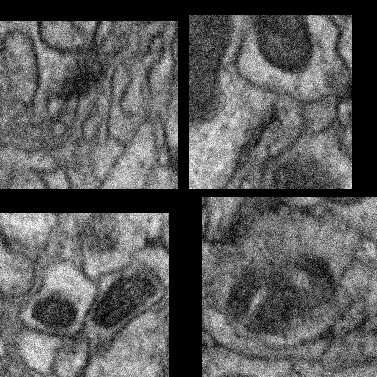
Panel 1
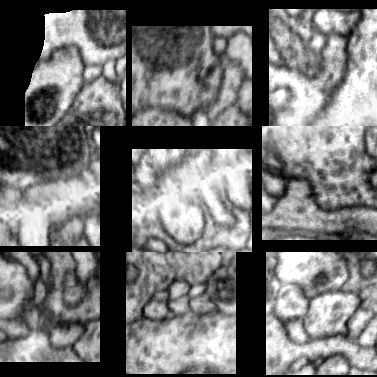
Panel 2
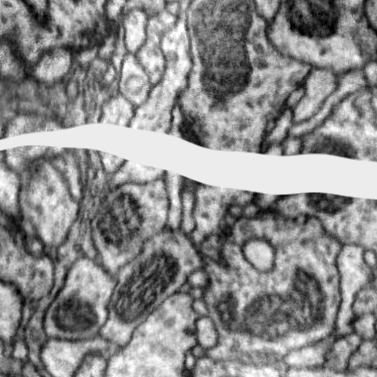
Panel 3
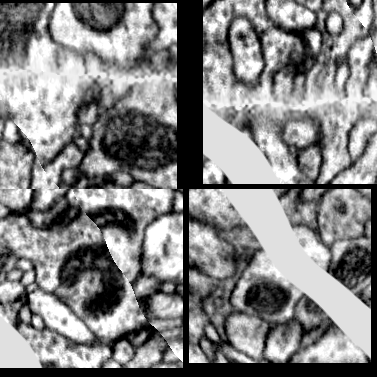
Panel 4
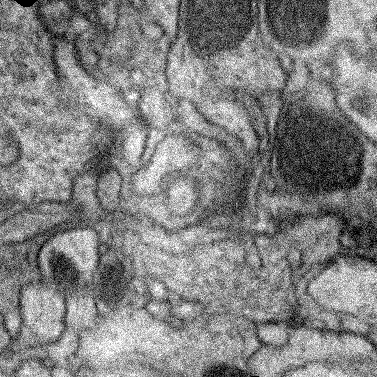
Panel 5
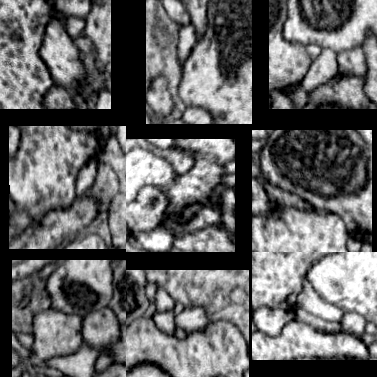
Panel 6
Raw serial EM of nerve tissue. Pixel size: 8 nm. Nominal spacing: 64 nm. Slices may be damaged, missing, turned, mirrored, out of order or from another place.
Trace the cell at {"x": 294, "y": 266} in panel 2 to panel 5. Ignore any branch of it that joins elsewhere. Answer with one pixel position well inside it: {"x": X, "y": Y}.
{"x": 73, "y": 257}

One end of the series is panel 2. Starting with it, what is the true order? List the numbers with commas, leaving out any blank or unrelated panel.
2, 5, 6, 4, 1, 3

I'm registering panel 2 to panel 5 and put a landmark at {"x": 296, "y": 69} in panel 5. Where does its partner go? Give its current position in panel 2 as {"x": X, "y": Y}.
{"x": 109, "y": 77}

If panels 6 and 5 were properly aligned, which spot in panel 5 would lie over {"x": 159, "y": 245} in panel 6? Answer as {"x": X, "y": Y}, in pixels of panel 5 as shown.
{"x": 179, "y": 249}

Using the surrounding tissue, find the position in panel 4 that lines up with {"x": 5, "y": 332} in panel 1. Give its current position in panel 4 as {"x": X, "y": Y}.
{"x": 219, "y": 317}

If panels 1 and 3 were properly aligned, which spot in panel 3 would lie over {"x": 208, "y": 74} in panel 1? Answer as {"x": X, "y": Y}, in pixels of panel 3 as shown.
{"x": 234, "y": 49}

